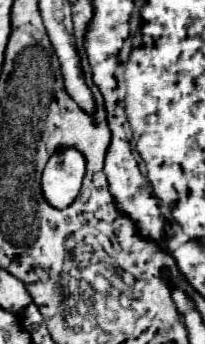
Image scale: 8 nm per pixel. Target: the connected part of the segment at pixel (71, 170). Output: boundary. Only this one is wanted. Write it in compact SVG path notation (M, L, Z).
M66 148L50 156L44 174L42 190L44 198L54 208L66 208L74 202L80 192L82 178L86 172L86 158L76 148Z

